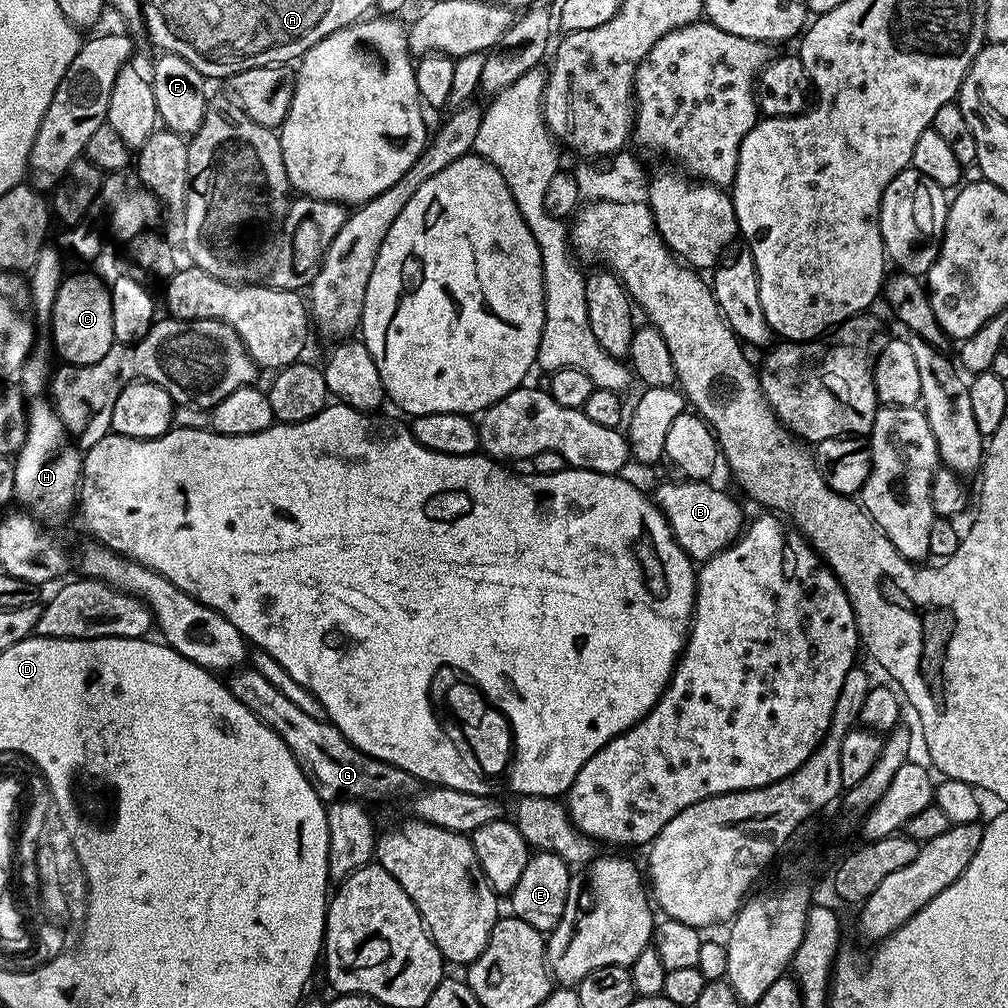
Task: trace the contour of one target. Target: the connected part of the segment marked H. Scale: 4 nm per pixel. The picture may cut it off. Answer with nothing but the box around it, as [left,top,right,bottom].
[14,399,82,521]

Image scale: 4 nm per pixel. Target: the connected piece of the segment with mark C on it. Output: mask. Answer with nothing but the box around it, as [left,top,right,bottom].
[50,276,114,364]

